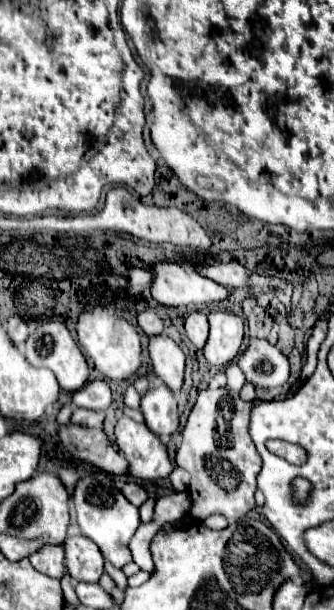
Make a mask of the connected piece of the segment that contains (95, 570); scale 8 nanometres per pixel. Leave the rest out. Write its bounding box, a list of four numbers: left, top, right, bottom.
[64,535,104,583]

